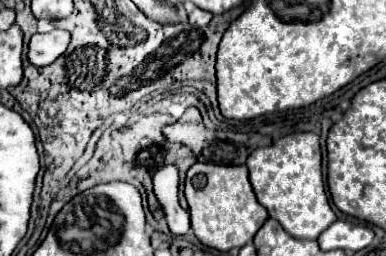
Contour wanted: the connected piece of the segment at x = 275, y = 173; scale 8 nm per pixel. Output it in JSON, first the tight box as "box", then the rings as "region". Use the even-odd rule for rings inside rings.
{"box":[246,133,336,239],"region":[[[290,133],[270,147],[254,149],[246,159],[246,167],[258,203],[296,239],[318,239],[318,235],[336,221],[324,191],[322,153],[316,133]]]}

